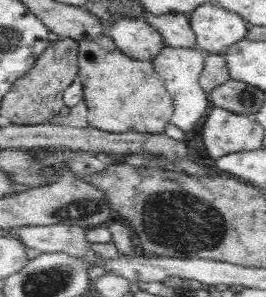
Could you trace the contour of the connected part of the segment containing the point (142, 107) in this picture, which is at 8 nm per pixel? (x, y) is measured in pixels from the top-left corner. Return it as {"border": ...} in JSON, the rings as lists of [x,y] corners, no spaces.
{"border":[[[103,28],[102,36],[93,41],[79,41],[78,80],[83,85],[84,101],[88,108],[91,127],[110,133],[140,132],[161,134],[170,123],[174,112],[171,95],[167,93],[163,80],[154,69],[152,61],[132,59],[119,50],[110,36],[110,30]]]}

